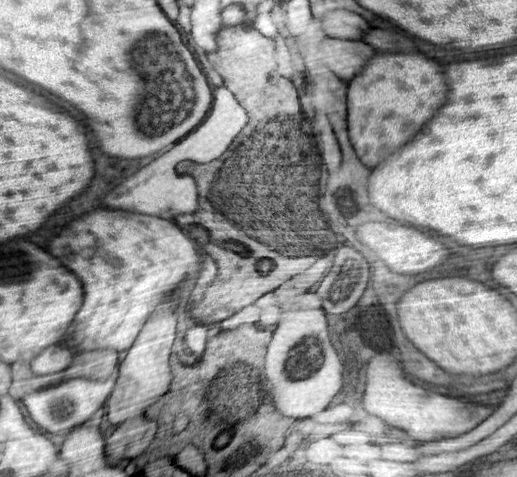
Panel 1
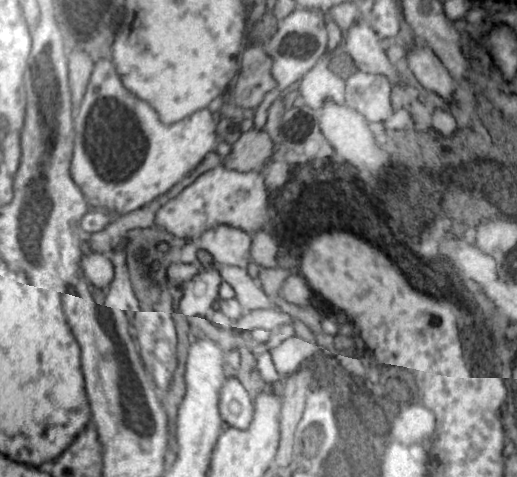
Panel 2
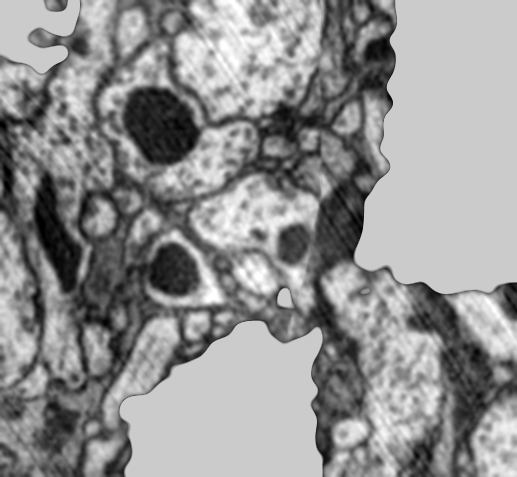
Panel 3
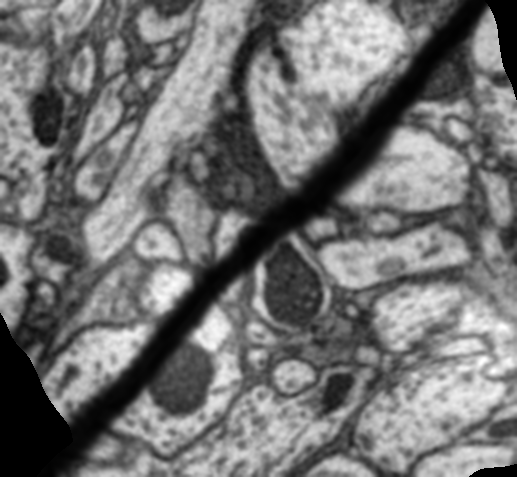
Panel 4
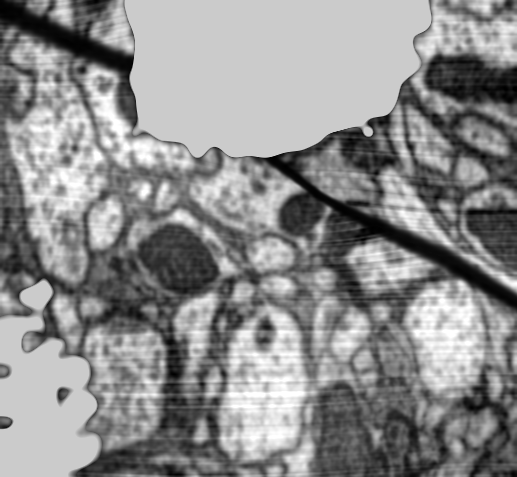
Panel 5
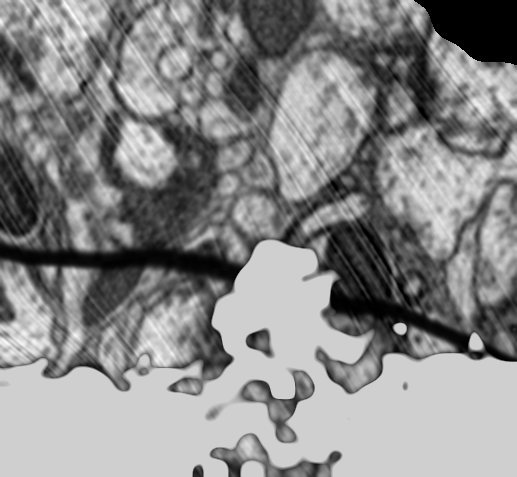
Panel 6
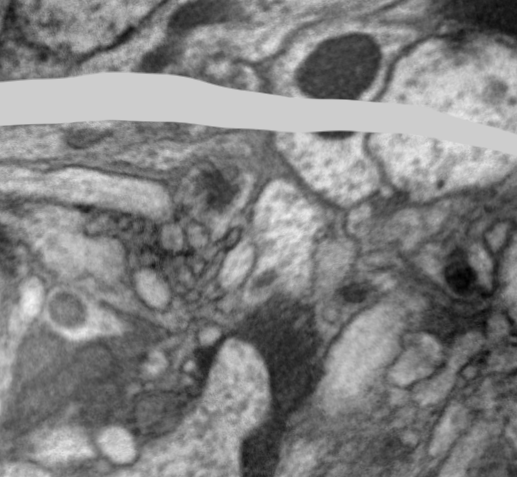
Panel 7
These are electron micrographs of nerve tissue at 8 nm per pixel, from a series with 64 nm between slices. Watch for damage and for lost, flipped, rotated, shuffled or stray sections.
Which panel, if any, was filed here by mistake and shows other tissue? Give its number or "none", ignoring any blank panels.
1

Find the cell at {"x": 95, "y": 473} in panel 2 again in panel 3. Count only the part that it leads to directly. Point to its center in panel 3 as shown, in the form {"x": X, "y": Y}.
{"x": 35, "y": 384}

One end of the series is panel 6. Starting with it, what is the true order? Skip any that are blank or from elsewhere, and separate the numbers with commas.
6, 5, 4, 3, 7, 2

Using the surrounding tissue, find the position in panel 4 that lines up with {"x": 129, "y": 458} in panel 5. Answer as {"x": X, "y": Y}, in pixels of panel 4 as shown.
{"x": 503, "y": 284}

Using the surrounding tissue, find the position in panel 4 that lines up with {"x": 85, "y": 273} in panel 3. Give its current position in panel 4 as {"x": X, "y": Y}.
{"x": 342, "y": 360}

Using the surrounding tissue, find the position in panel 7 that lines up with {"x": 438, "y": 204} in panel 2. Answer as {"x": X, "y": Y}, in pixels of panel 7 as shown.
{"x": 329, "y": 450}

